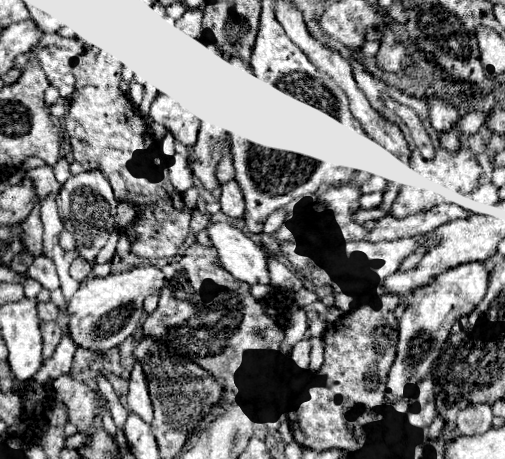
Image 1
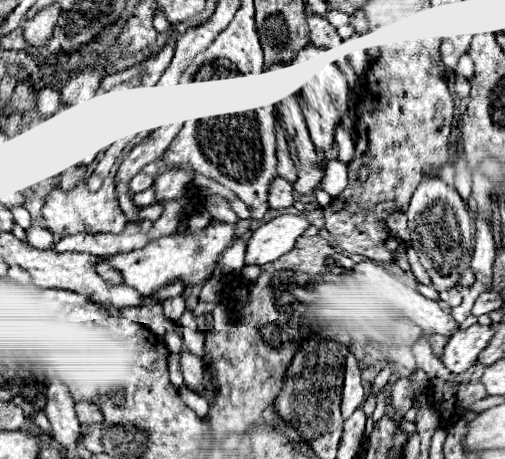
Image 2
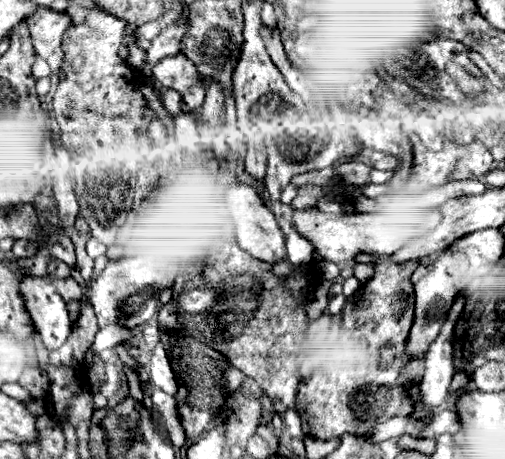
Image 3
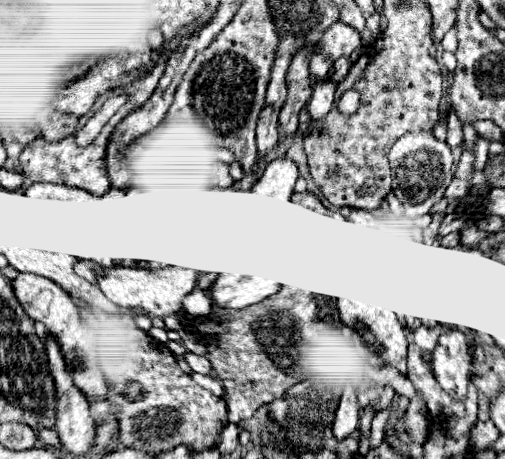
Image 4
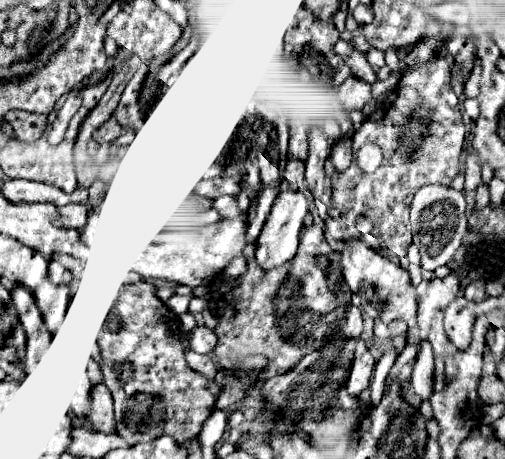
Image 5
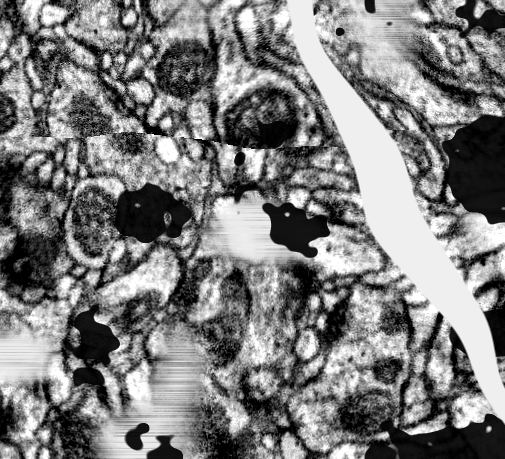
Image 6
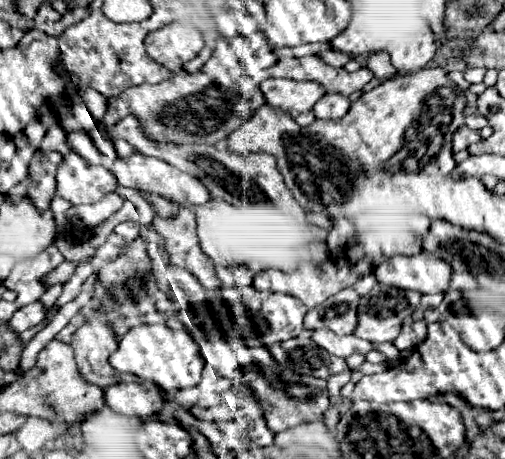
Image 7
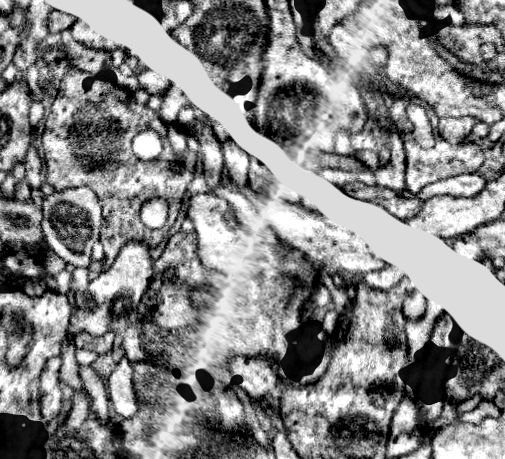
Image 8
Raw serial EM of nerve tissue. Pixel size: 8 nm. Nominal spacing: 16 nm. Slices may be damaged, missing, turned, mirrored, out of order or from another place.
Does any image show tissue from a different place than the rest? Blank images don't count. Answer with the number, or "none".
7

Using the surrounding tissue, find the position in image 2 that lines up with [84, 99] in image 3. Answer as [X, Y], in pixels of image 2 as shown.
[421, 108]

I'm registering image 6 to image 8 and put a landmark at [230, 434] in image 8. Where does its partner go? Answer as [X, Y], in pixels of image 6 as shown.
[238, 446]

